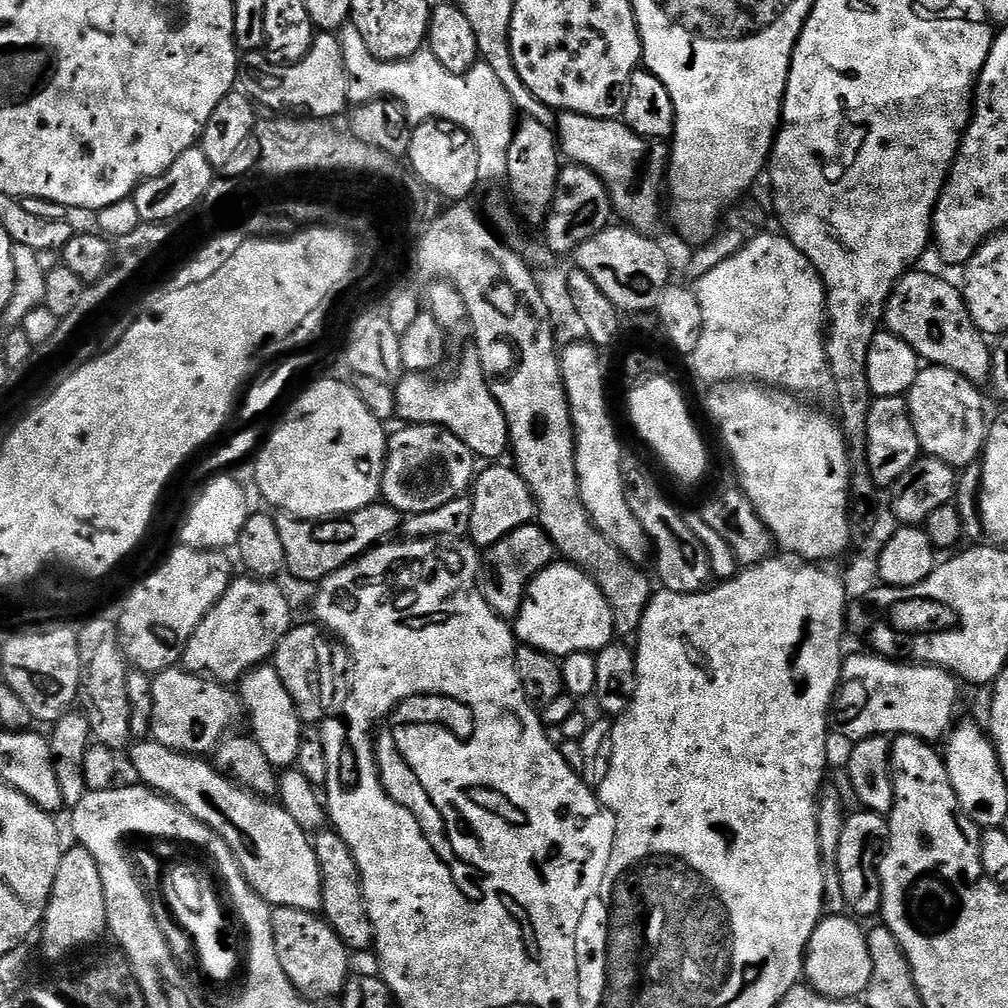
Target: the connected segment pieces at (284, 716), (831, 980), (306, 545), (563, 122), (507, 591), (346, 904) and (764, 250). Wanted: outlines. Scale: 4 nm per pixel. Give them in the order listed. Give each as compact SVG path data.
M275 666L253 668L239 681L238 695L246 720L252 723L250 735L258 742L258 746L262 746L262 754L270 758L277 770L291 769L298 758L306 725L294 706L294 698L290 698L290 690L282 686L278 670Z
M825 915L814 930L804 954L804 975L807 987L832 1000L852 1000L863 997L870 986L872 963L868 949L868 932L855 924L851 915Z
M377 502L357 512L351 512L348 516L314 521L280 514L275 517L275 522L282 538L282 550L286 550L284 567L287 575L292 575L296 580L323 582L330 574L345 568L370 549L391 541L399 528L401 531L402 513L394 506Z
M577 112L558 116L560 150L573 165L589 168L608 187L615 215L625 225L645 234L655 233L660 224L660 199L666 196L666 168L656 160L648 160L649 141L634 134L623 119L607 120Z
M539 523L524 524L518 530L506 534L495 546L487 549L482 556L482 587L489 606L509 622L519 617L524 597L528 595L533 580L543 568L553 563L556 547Z
M324 830L315 837L314 847L320 877L322 878L322 898L324 899L323 919L340 935L344 945L353 953L364 952L373 947L376 935L370 922L368 904L364 901L364 887L360 885L358 862L346 846L346 842L335 830Z
M756 234L756 237L745 248L741 247L735 255L723 260L718 267L710 270L706 275L699 277L695 281L694 291L698 298L698 306L702 306L702 334L698 338L698 350L694 350L690 354L692 368L702 379L709 380L709 385L712 386L729 382L771 382L773 385L779 386L781 389L793 394L816 392L824 383L827 385L830 380L828 350L826 347L828 294L820 277L819 270L808 261L806 254L802 254L802 250L798 250L798 246L791 244L787 236L783 234L777 234L777 236L768 235L772 234Z

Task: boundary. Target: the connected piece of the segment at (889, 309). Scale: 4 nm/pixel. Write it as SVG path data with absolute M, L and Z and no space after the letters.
M909 270L892 288L884 310L883 323L920 355L921 361L937 368L954 370L970 383L980 386L992 375L992 353L984 333L977 330L964 301L964 293L932 272Z

